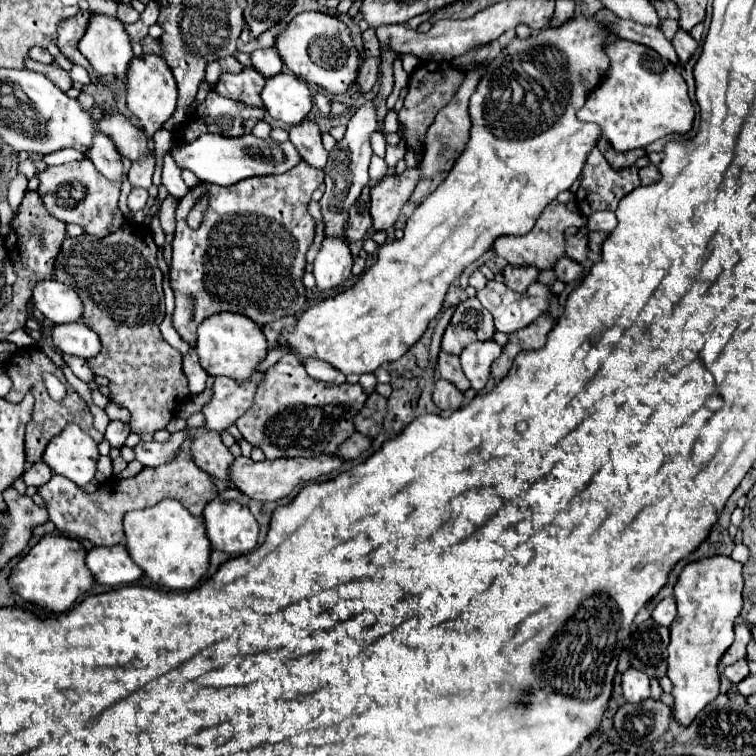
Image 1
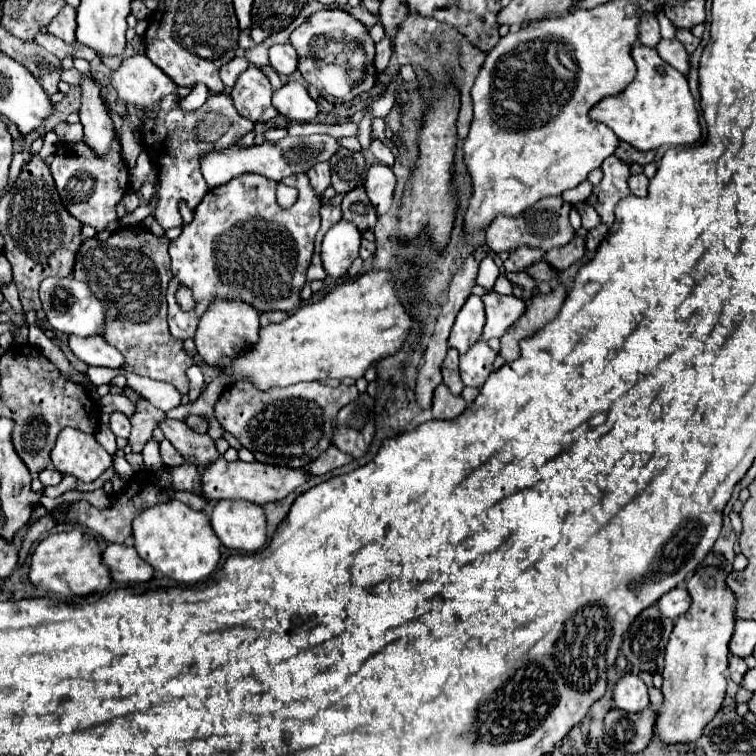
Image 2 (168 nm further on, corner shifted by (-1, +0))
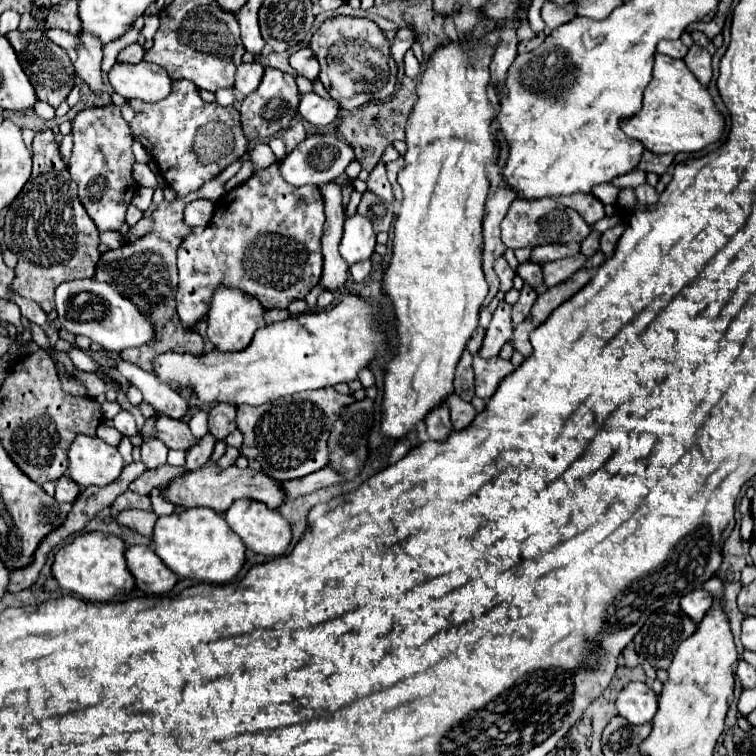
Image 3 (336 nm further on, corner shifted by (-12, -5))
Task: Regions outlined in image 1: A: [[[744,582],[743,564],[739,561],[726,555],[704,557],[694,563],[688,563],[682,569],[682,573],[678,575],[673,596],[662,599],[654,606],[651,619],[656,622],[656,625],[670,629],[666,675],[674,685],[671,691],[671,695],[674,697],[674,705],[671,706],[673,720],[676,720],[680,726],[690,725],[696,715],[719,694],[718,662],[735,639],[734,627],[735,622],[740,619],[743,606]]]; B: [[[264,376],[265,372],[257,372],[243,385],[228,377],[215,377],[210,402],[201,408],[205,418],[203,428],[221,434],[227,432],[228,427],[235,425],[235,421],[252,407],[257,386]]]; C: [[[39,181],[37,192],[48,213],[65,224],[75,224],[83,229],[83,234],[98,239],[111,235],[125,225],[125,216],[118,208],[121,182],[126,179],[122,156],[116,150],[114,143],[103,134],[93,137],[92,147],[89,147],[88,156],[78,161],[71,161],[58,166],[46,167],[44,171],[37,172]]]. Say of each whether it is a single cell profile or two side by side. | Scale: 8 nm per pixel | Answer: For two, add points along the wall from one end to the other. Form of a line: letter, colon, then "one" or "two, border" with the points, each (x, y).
A: two, border (673, 596), (676, 613), (669, 628)
B: one
C: two, border (86, 156), (93, 166), (108, 179), (120, 182)

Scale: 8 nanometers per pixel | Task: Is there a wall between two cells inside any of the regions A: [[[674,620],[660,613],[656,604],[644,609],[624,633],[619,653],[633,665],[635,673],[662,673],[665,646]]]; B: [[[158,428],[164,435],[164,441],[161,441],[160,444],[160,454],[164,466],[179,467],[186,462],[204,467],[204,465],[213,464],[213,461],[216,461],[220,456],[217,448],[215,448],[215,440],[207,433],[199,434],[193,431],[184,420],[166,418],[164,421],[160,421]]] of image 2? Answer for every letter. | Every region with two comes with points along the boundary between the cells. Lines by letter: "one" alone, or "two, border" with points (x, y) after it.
A: one
B: two, border (164, 439), (170, 443), (185, 461)

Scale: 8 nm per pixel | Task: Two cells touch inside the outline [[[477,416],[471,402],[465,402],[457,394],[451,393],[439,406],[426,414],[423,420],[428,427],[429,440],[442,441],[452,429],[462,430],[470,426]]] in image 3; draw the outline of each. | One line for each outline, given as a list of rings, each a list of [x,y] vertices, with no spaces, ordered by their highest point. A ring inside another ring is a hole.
[[[451,393],[445,400],[449,408],[453,429],[462,430],[470,426],[477,416],[477,411],[471,402],[465,402],[457,394]]]
[[[441,403],[439,406],[426,414],[423,418],[428,427],[429,440],[442,441],[448,437],[451,430],[453,429],[452,422],[450,419],[449,408],[447,404]]]

